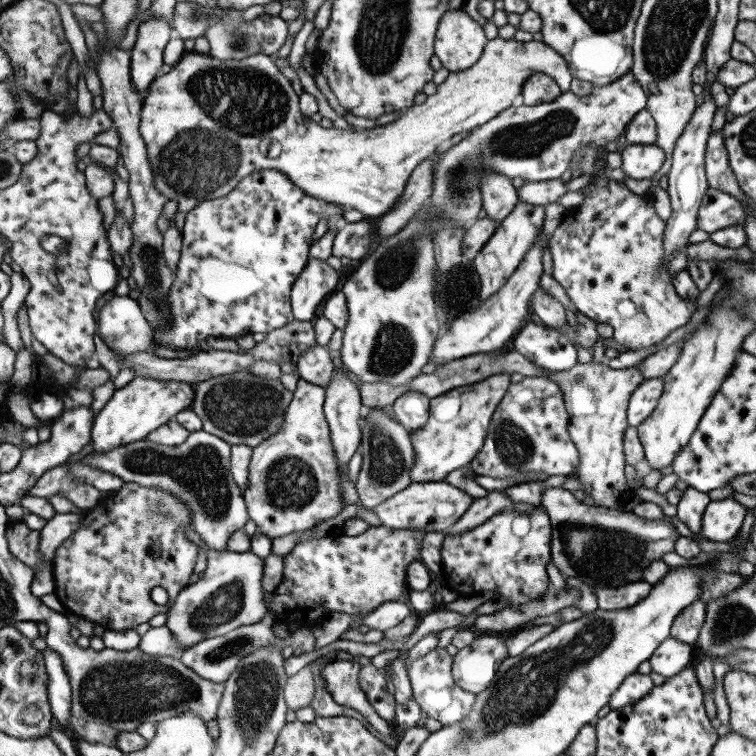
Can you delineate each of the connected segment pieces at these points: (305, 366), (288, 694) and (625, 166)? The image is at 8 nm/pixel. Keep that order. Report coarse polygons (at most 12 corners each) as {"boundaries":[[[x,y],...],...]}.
{"boundaries":[[[308,348],[295,366],[299,379],[320,387],[334,369],[329,351]],[[308,665],[286,678],[282,693],[293,711],[309,706],[313,675]],[[656,144],[621,150],[620,170],[643,180],[665,170],[668,159]]]}

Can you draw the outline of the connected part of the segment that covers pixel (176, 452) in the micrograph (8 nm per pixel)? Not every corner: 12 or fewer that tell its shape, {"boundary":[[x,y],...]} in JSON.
{"boundary":[[202,428],[78,460],[179,498],[189,525],[227,551],[249,520],[230,444]]}

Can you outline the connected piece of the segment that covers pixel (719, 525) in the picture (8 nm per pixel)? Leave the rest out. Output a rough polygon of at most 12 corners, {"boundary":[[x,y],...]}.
{"boundary":[[732,497],[710,501],[701,536],[729,542],[746,512]]}

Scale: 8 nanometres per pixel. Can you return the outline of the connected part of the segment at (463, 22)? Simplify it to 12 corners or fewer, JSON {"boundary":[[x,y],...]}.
{"boundary":[[459,8],[438,21],[433,56],[449,73],[467,70],[486,43]]}

